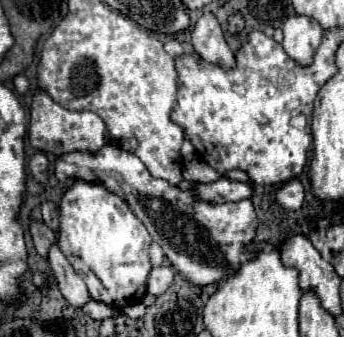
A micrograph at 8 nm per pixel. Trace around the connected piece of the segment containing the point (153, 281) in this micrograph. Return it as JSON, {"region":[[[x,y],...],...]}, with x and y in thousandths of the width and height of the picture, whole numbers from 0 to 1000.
{"region":[[[451,792],[433,810],[427,864],[456,875],[456,864],[485,864],[503,840],[503,798],[497,792]]]}

